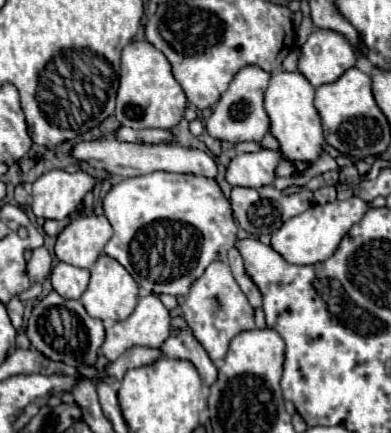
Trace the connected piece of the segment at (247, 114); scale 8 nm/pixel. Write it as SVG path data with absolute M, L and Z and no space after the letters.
M248 65L236 73L230 87L222 95L222 99L212 109L210 119L206 121L206 129L212 137L220 141L230 143L242 143L242 141L260 141L270 131L270 117L264 109L264 91L268 87L270 73L262 71L260 67Z

